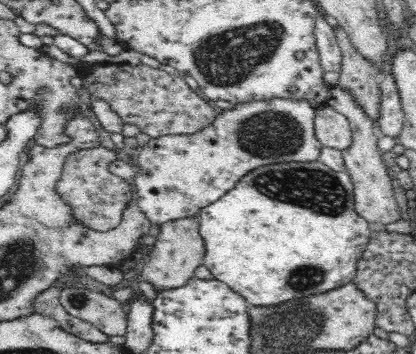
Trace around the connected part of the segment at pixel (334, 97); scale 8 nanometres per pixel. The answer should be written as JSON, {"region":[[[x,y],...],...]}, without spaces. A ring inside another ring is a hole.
{"region":[[[328,90],[326,92],[328,106],[334,106],[340,114],[344,114],[350,120],[352,126],[352,134],[354,134],[354,142],[352,146],[342,152],[342,160],[344,160],[344,170],[348,172],[352,186],[354,186],[354,210],[358,216],[362,216],[366,222],[380,222],[380,224],[392,224],[396,220],[400,220],[400,208],[396,204],[394,198],[394,190],[392,190],[392,180],[388,180],[386,176],[386,168],[382,164],[382,152],[378,150],[378,136],[374,136],[372,124],[370,120],[356,108],[356,104],[350,100],[350,96],[346,92],[338,92],[338,90]]]}

